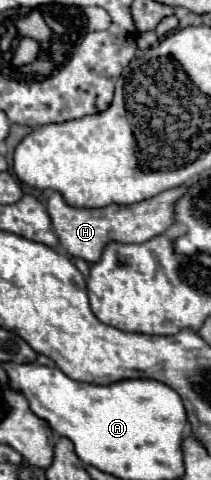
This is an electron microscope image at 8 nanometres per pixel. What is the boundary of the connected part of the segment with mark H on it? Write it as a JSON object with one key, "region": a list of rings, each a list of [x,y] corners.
{"region":[[[169,189],[151,199],[133,203],[133,205],[109,205],[103,209],[77,209],[63,201],[59,193],[53,193],[47,201],[47,213],[51,217],[55,235],[63,251],[73,259],[85,259],[87,263],[97,263],[107,243],[143,243],[159,233],[163,233],[173,223],[173,205],[175,199],[183,195],[183,189]]]}

